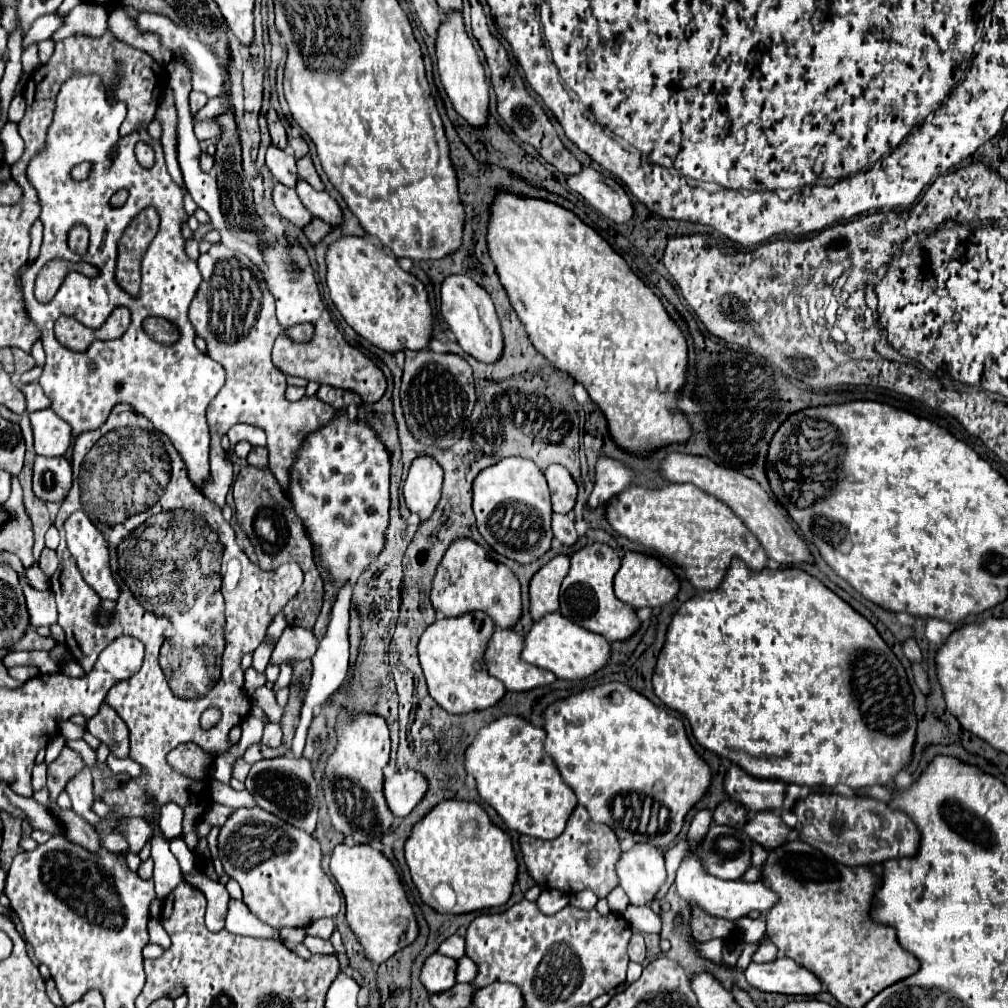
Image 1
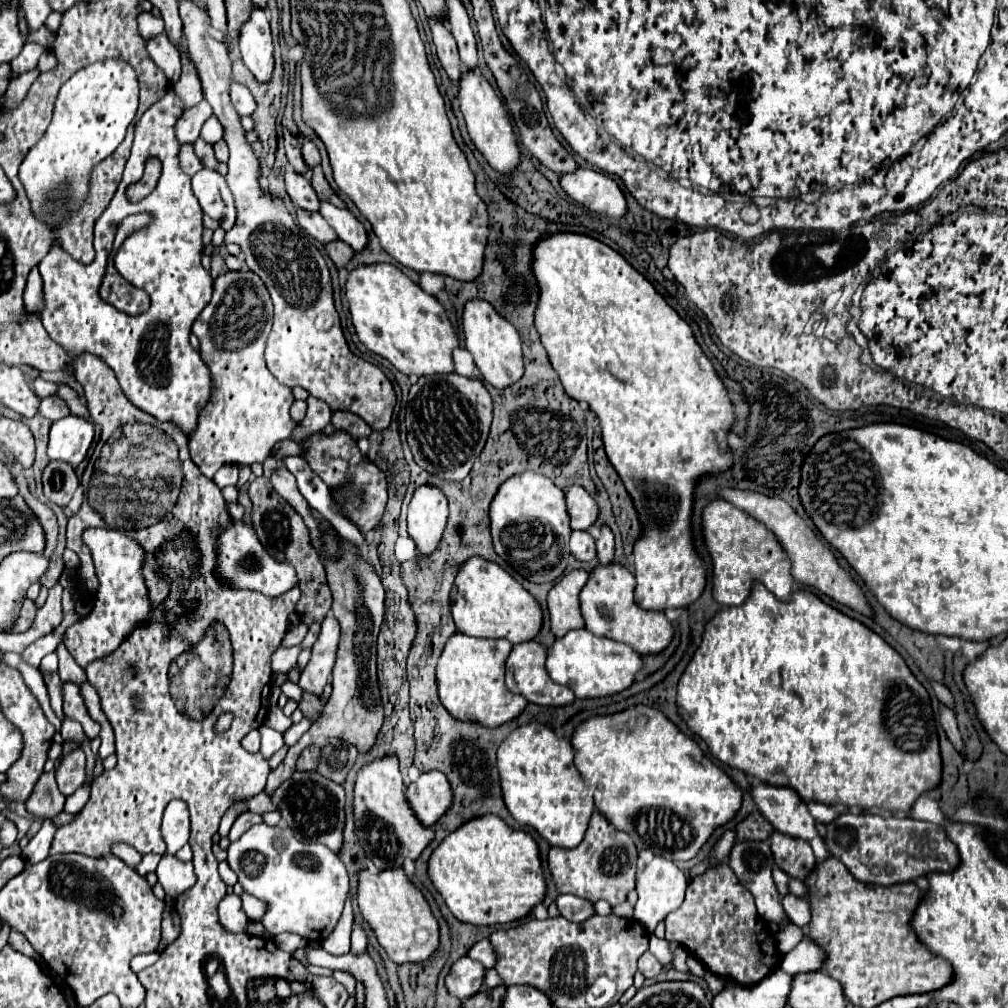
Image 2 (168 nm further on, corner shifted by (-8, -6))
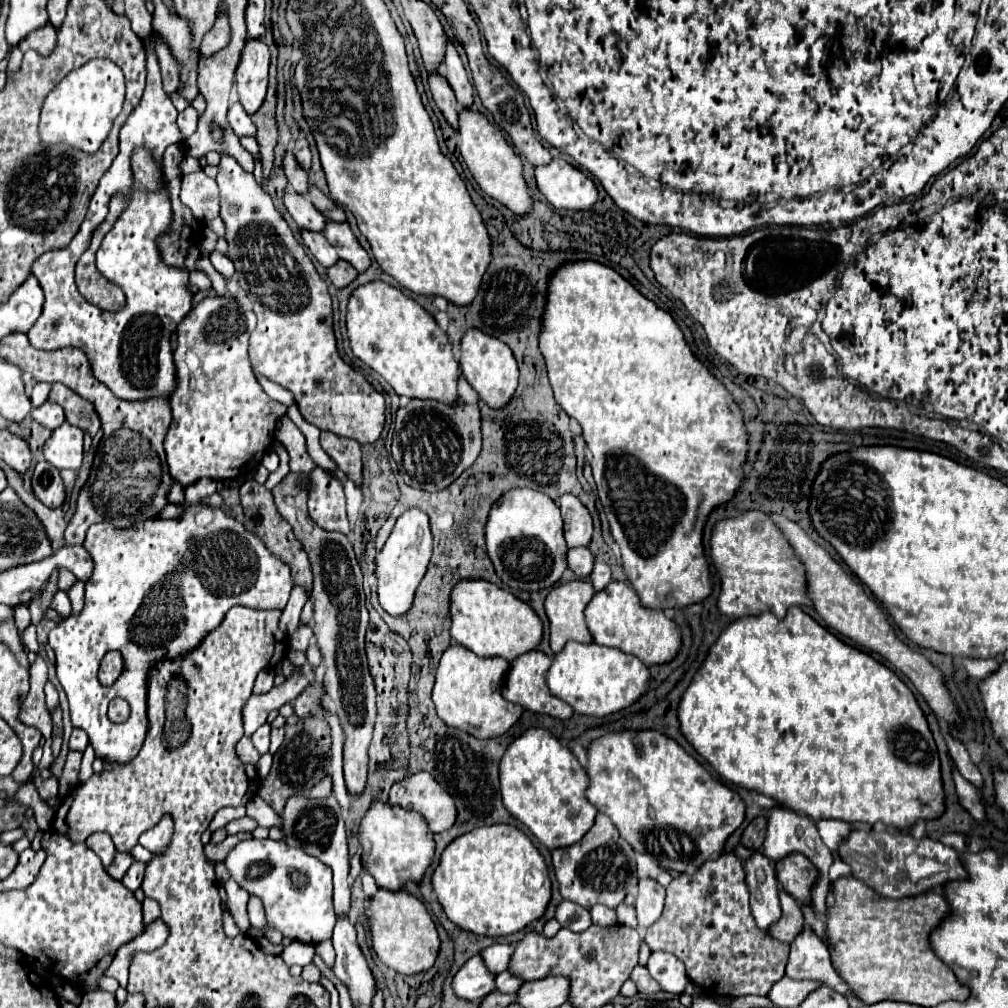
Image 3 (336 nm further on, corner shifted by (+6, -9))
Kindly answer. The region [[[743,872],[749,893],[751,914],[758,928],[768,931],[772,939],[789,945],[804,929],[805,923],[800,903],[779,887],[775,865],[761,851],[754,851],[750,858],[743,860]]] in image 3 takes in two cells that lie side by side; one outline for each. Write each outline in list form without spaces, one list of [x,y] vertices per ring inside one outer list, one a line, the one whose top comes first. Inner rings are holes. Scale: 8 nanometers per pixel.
[[[754,851],[752,856],[743,860],[745,884],[749,893],[749,903],[752,917],[760,930],[767,931],[771,924],[779,921],[782,912],[779,901],[779,883],[776,879],[775,865],[761,851]]]
[[[779,887],[778,897],[782,915],[779,921],[768,927],[767,931],[772,939],[789,945],[795,940],[797,934],[804,929],[803,912],[800,910],[800,903],[781,887]]]

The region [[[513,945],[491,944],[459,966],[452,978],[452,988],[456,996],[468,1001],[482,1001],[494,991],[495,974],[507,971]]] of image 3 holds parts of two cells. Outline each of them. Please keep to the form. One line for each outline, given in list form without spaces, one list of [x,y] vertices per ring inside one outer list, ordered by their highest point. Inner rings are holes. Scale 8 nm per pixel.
[[[508,943],[491,944],[484,947],[483,950],[477,954],[481,958],[485,969],[489,973],[500,974],[500,972],[507,971],[510,955],[513,952],[513,945]]]
[[[474,956],[459,966],[452,978],[452,988],[456,996],[468,1001],[482,1001],[494,991],[495,975],[485,969],[480,957]]]

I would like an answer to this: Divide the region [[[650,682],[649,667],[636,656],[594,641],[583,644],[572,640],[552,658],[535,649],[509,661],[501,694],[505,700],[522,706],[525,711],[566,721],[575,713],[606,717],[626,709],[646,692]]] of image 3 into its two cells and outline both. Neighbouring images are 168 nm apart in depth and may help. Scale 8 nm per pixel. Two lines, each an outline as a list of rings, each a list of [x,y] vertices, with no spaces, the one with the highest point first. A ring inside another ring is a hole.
[[[572,640],[554,653],[545,681],[550,693],[570,705],[574,713],[606,717],[636,702],[646,692],[652,678],[649,667],[632,654],[594,641],[583,644]]]
[[[536,649],[529,650],[521,656],[512,659],[509,661],[509,668],[507,673],[505,673],[505,683],[503,683],[501,694],[505,700],[522,706],[522,709],[525,711],[537,712],[566,721],[567,718],[570,718],[575,713],[570,705],[550,693],[545,681],[549,665],[551,665],[550,656]]]

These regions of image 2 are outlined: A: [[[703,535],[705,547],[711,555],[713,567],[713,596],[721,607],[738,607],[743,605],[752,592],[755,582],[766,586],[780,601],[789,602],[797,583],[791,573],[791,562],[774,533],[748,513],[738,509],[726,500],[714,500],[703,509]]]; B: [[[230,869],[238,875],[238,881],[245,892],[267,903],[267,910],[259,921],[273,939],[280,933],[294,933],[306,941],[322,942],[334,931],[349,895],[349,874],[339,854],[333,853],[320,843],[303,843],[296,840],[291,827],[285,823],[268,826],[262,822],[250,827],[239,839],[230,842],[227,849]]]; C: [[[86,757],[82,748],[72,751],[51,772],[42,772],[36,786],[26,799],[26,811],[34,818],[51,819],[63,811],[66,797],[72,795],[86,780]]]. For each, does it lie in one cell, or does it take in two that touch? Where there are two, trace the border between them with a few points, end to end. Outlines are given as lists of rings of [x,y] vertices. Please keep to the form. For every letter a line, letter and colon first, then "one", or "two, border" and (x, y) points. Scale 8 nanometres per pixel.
A: one
B: one
C: two, border (57, 768), (54, 771), (54, 778), (59, 790), (66, 796)

